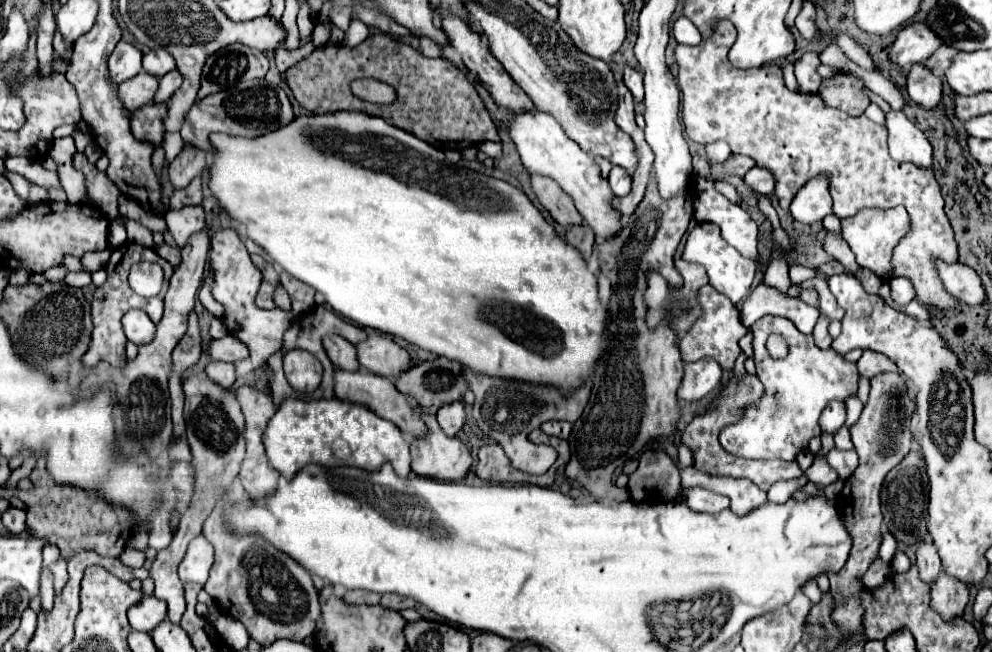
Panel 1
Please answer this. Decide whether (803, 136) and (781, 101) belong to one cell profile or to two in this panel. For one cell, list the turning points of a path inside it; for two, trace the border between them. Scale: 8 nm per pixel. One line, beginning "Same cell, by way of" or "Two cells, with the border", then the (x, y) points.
Same cell, by way of (802, 110)

